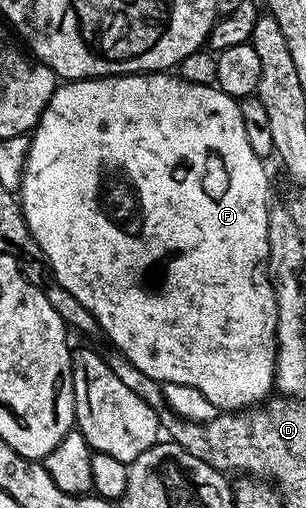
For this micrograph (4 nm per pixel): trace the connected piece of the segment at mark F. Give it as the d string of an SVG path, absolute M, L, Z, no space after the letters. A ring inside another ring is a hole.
M149 72L146 74L114 74L106 78L86 78L83 80L68 80L57 85L54 96L50 96L50 104L42 112L40 122L35 130L31 131L28 143L28 155L24 165L24 175L20 181L18 201L24 212L24 219L34 236L38 240L38 248L46 252L48 263L52 266L54 276L70 296L74 296L85 308L96 317L96 325L106 337L112 341L111 345L120 353L125 354L134 364L134 368L142 368L148 376L161 384L174 386L190 386L202 392L210 404L220 412L239 412L245 408L255 407L263 403L273 393L274 379L276 376L276 329L278 328L278 304L274 296L272 279L268 277L268 257L270 256L270 240L268 239L268 174L264 171L265 163L250 148L250 140L246 140L246 128L242 128L242 116L238 113L238 102L235 98L229 98L226 92L222 92L215 85L203 86L202 84L190 84L185 78L172 72Z

